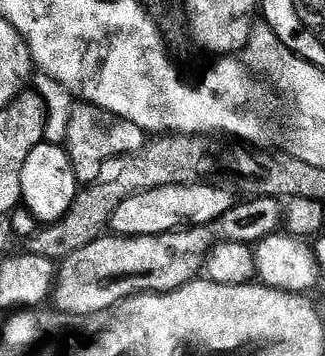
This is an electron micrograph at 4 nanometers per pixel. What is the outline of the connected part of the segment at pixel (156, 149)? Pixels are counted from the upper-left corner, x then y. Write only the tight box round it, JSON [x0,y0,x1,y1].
[32,134,230,262]

